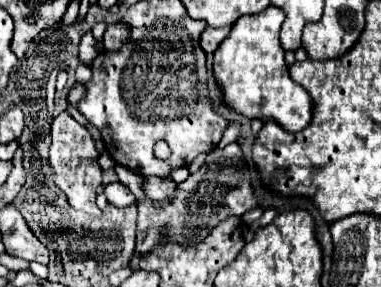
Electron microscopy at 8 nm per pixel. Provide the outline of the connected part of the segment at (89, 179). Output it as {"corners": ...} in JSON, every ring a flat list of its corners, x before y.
{"corners":[[62,110,52,122,52,146,50,146,48,160,56,170,54,184,64,190,64,194,68,196,70,206,100,218,102,212,96,206,96,190,102,184,102,170,100,170,100,164,98,164,98,150,94,146,92,136,86,132,86,128,82,128,82,124,78,124,66,110]]}

